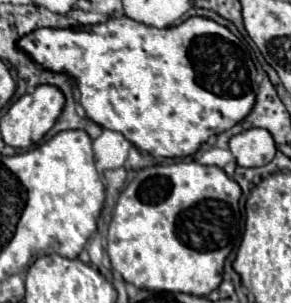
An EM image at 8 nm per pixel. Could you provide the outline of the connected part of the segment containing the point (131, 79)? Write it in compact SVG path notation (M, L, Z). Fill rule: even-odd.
M117 17L117 19L109 19L105 23L99 25L91 25L91 27L75 27L75 29L37 29L33 33L29 33L27 37L23 37L19 41L19 47L23 51L27 51L35 61L39 61L39 65L43 65L43 69L51 69L51 71L63 71L67 75L71 75L75 79L75 85L81 91L81 105L87 113L87 117L91 121L95 121L97 125L105 127L105 129L115 129L119 133L123 133L127 137L127 141L131 141L139 151L145 151L153 157L187 157L193 155L211 135L219 135L227 129L231 129L233 125L237 125L239 121L243 121L243 117L247 117L247 113L253 109L255 105L255 93L257 93L257 67L251 55L249 45L233 35L227 27L215 23L213 19L207 17L189 17L187 21L183 21L177 27L165 27L165 29L157 29L157 27L149 27L143 25L139 21L133 21L129 17Z

